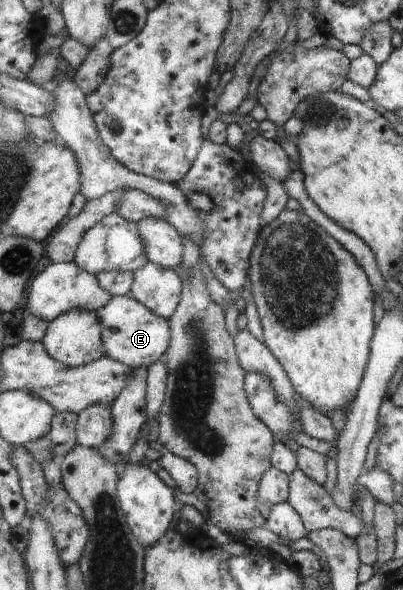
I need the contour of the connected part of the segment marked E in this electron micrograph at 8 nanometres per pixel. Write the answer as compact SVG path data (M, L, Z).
M131 295L112 296L109 304L96 313L102 326L102 341L106 356L131 369L149 368L164 359L172 339L170 323L155 316L153 311L136 301Z

